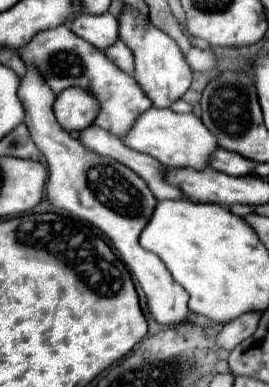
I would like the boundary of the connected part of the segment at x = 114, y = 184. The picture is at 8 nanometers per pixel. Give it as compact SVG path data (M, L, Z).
M26 64L26 74L20 78L18 98L22 100L26 110L24 124L28 126L34 144L48 160L50 176L46 192L52 206L98 226L112 240L120 258L142 286L146 294L148 312L158 324L174 326L186 322L190 316L188 292L184 292L184 288L172 280L172 274L168 272L164 262L156 254L144 250L138 242L140 232L152 218L152 212L158 204L146 182L118 160L92 152L80 140L72 138L58 126L52 112L56 96L48 86L48 82L44 80L44 76L40 76L40 72L36 72L36 66L32 64Z

